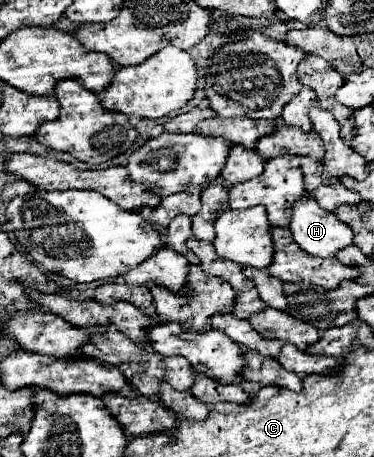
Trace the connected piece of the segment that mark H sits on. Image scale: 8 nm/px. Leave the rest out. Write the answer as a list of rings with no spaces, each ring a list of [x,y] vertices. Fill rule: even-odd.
[[[310,194],[292,204],[290,232],[304,252],[322,258],[332,258],[340,248],[352,244],[350,226],[340,222],[334,212],[320,208]]]

